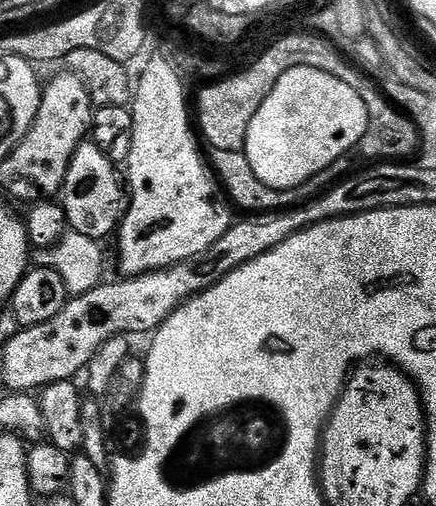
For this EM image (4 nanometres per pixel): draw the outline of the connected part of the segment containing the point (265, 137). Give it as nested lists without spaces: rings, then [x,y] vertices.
[[[295,68],[287,71],[277,81],[277,85],[265,97],[261,109],[257,109],[257,117],[249,125],[245,158],[253,165],[253,173],[266,187],[274,191],[291,193],[294,187],[315,179],[326,167],[331,167],[342,155],[358,148],[363,142],[363,134],[367,131],[367,110],[365,101],[349,85],[329,74],[311,68]]]

